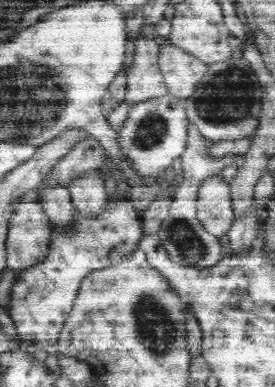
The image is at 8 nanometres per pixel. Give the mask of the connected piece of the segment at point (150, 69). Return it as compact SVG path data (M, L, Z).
M144 23L140 28L139 37L134 40L134 61L126 76L124 94L125 103L131 106L168 93L158 65L161 41L153 27L154 25Z

